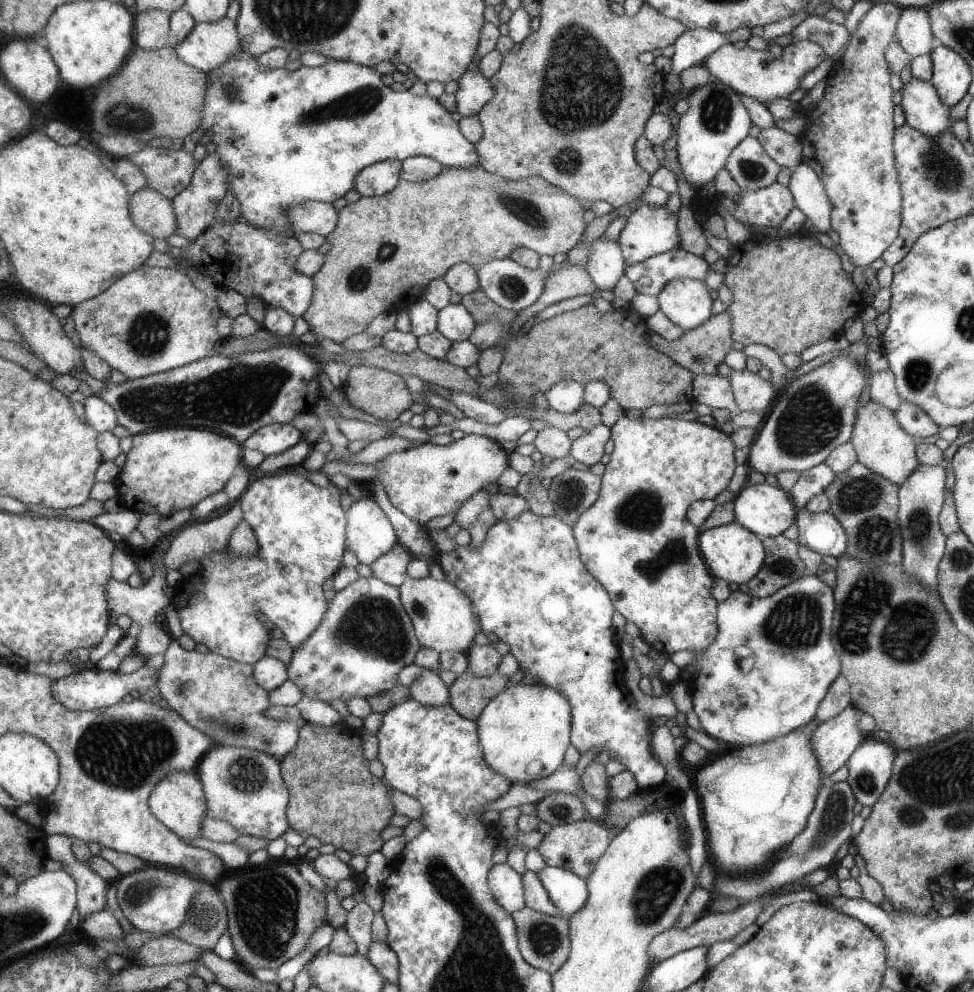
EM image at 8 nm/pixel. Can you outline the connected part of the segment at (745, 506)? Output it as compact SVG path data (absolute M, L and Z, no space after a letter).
M759 483L744 484L740 491L733 496L734 521L761 537L774 537L794 523L796 508L786 491L775 486Z

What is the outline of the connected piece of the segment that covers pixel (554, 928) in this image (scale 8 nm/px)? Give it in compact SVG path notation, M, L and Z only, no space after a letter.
M529 906L512 913L519 935L520 949L529 964L554 975L569 960L571 952L570 920L563 915L551 916Z

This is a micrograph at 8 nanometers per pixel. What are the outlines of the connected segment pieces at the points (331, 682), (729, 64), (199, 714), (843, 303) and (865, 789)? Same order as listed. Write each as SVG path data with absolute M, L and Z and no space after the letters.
M375 576L361 577L335 594L335 598L328 603L328 612L325 613L316 631L304 640L298 649L294 649L292 664L288 666L288 675L299 685L305 697L316 701L327 703L340 699L347 702L355 696L366 700L397 686L399 672L415 662L415 656L421 650L421 646L416 626L408 610L405 610L400 587L386 583Z
M808 40L790 43L782 48L781 58L773 58L767 49L757 51L747 45L739 49L727 42L708 54L700 64L708 70L710 76L720 80L725 86L730 86L738 94L761 101L766 106L766 102L786 98L798 88L801 74L815 68L826 57L821 46Z
M173 639L165 654L165 661L160 668L160 677L156 684L169 706L177 711L191 726L208 734L214 745L245 747L261 751L283 760L300 741L300 726L292 721L280 721L269 718L266 710L273 705L270 702L270 690L263 689L254 675L254 665L240 663L224 656L209 652L200 654L187 651Z
M755 235L745 242L736 244L734 254L728 258L723 280L723 284L731 291L731 303L725 310L731 317L731 338L743 346L747 344L763 344L763 346L773 350L779 357L787 353L800 355L808 346L842 335L845 322L852 316L859 315L864 307L861 299L862 292L857 290L857 286L853 285L853 278L849 276L849 271L844 269L841 262L841 254L837 254L837 250L829 249L829 246L820 246L817 242L809 240L804 235L789 235L788 237L779 238Z
M871 736L863 738L861 744L855 748L851 756L845 761L847 767L847 784L852 787L853 794L856 795L857 802L862 806L875 805L881 793L884 792L885 785L888 784L892 774L892 762L898 750L889 743L872 739Z

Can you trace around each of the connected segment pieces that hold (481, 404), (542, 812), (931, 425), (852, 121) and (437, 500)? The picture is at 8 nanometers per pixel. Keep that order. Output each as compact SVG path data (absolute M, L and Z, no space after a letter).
M450 391L447 401L481 423L499 424L507 418L505 409L463 391Z
M552 791L551 794L535 804L537 814L541 820L552 827L571 824L587 817L581 800L572 793Z
M902 400L894 414L898 424L911 436L929 438L938 432L933 419L929 418L929 415L925 414L919 407L912 406L910 402Z
M878 2L870 8L857 24L843 56L825 78L824 93L818 104L803 114L801 160L809 164L819 177L830 204L830 228L837 232L840 249L855 266L865 266L880 257L895 240L901 222L902 194L897 182L892 147L895 126L891 117L894 105L884 54L902 10L899 5L890 2Z
M469 433L448 445L423 443L410 450L388 454L375 466L391 502L423 525L437 516L455 516L475 492L499 480L510 466L509 457L509 452L496 440Z

